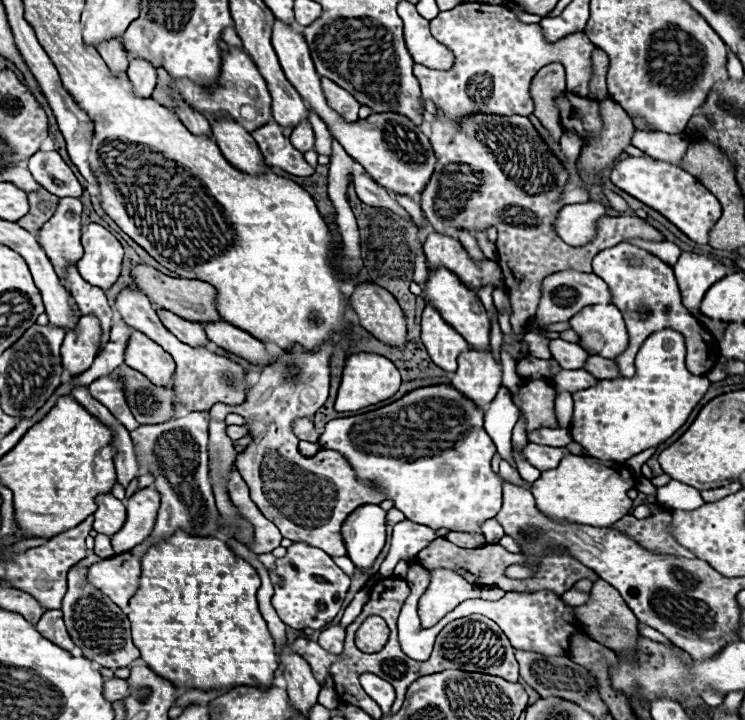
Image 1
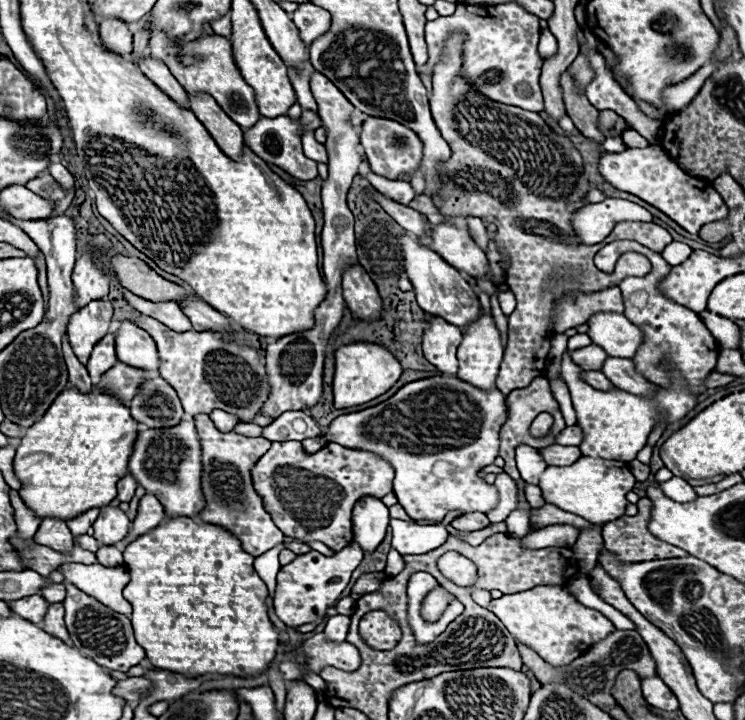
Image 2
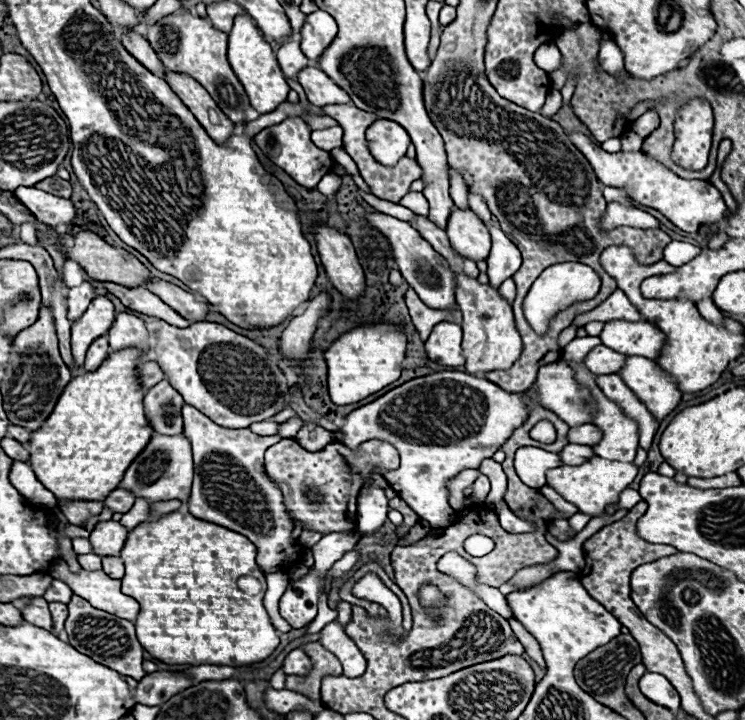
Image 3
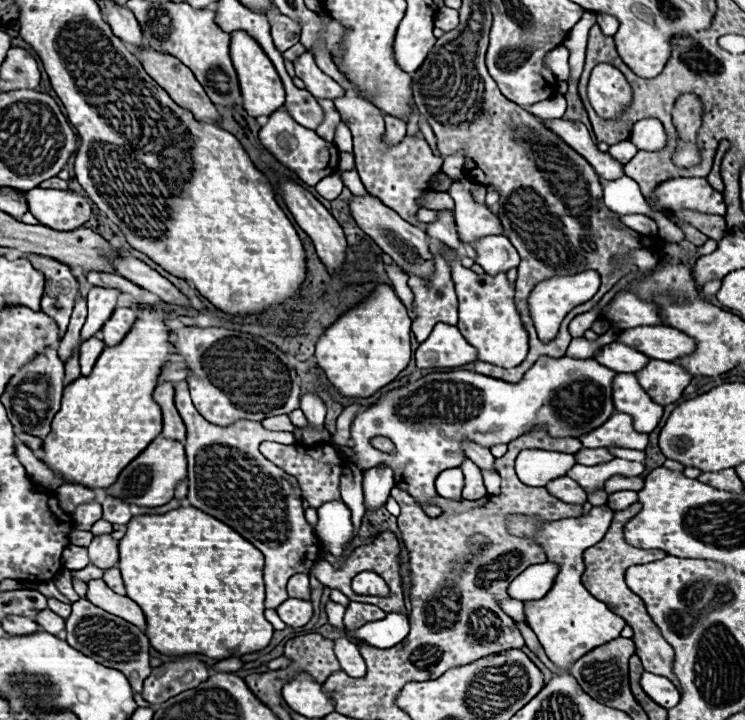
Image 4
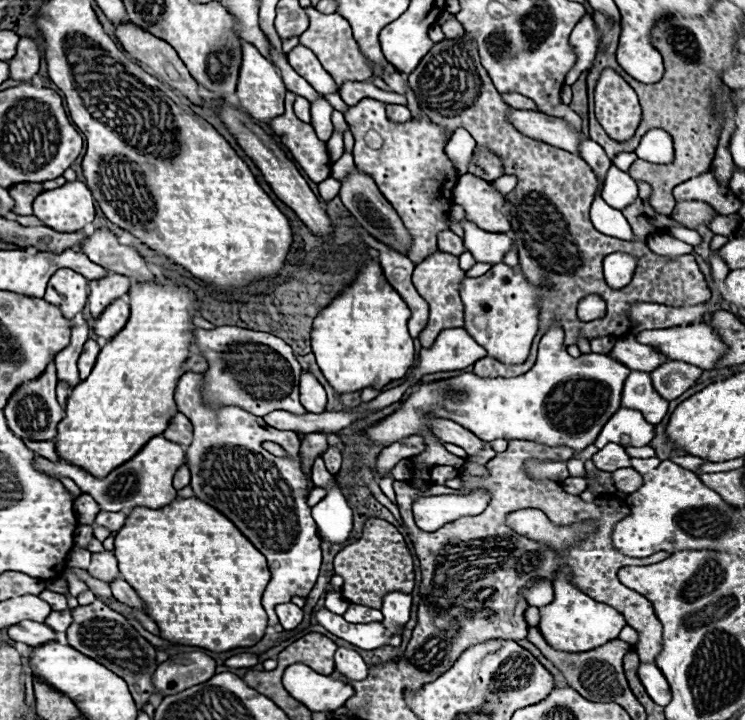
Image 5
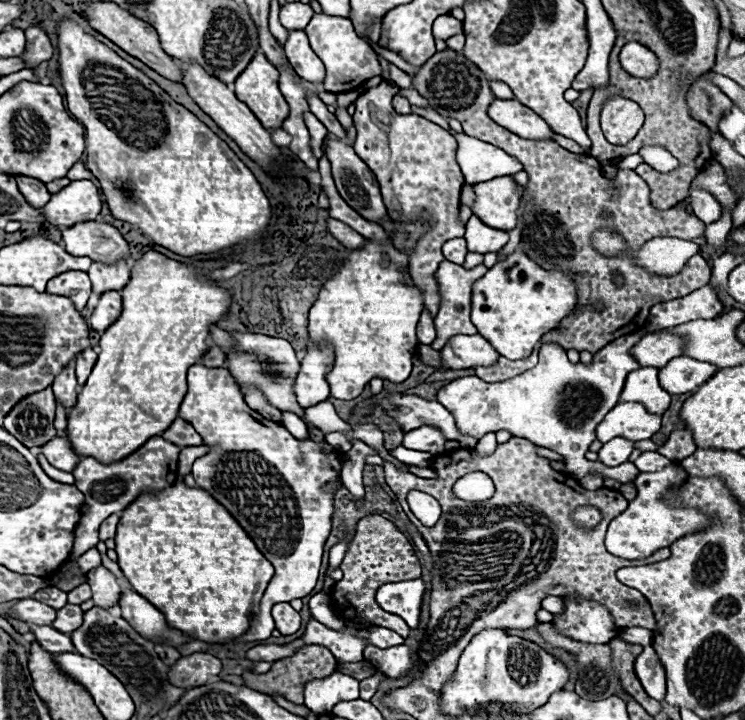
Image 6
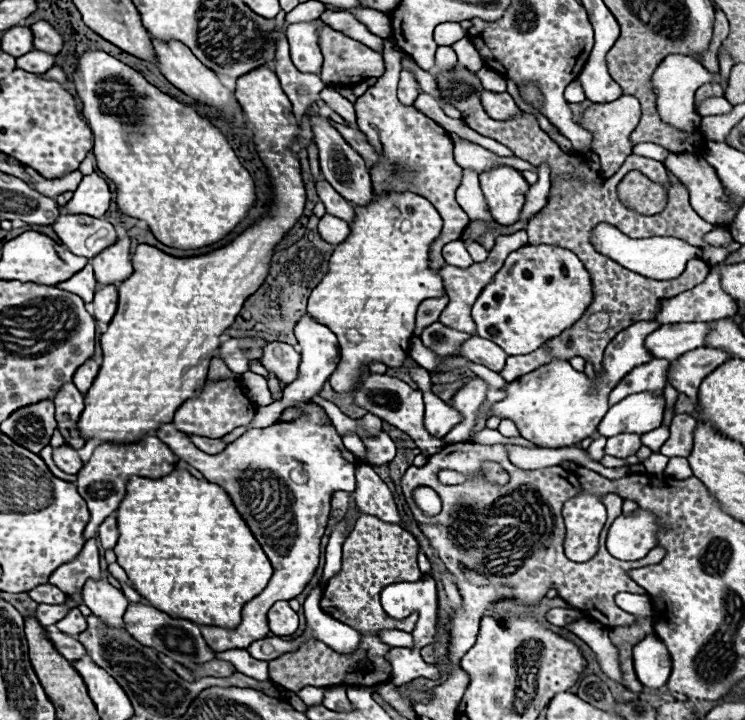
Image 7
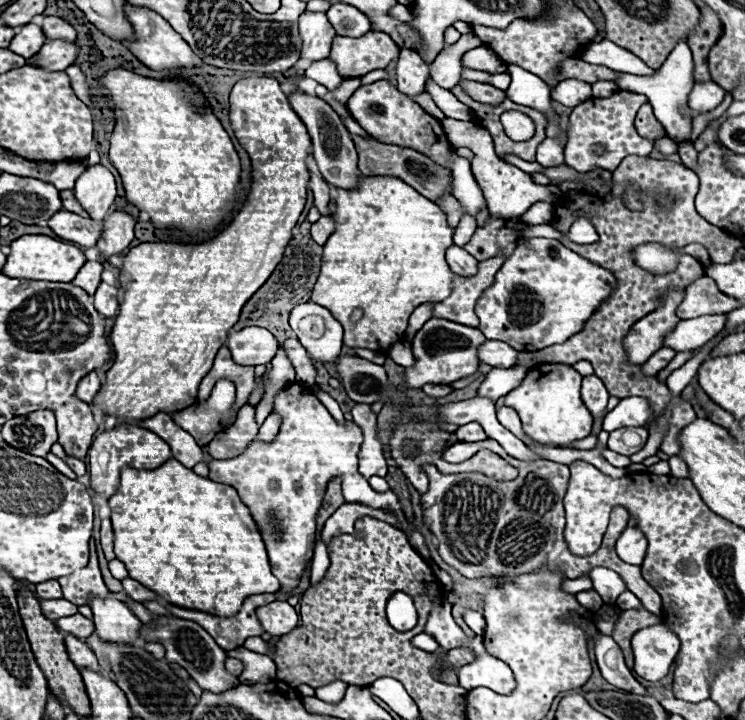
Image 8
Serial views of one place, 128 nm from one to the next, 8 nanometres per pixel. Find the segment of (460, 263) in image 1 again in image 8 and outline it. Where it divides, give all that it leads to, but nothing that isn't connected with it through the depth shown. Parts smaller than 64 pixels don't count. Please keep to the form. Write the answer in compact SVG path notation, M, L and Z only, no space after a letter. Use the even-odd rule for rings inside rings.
M444 118L440 122L442 122L444 134L448 136L448 142L452 146L468 146L474 152L472 174L474 174L478 186L484 192L484 198L486 198L486 204L488 204L488 210L490 210L492 216L510 220L510 218L522 216L536 202L550 202L554 206L556 200L560 200L560 196L564 196L558 186L536 184L530 174L522 172L520 168L516 168L516 166L512 166L508 162L502 162L494 154L494 142L492 142L490 132L480 128L478 124L474 124L474 122L460 122L460 120L454 120L454 118Z

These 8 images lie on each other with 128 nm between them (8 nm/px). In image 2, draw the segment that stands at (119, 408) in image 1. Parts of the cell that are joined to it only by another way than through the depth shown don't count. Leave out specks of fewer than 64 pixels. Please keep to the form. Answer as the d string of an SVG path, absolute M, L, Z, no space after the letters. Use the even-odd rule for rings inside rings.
M116 364L112 366L108 372L102 374L102 378L98 380L98 388L104 388L108 392L112 392L114 396L118 396L122 402L130 402L136 392L138 392L138 386L144 382L144 380L150 380L154 378L156 374L152 372L140 372L140 368L128 368L128 364Z

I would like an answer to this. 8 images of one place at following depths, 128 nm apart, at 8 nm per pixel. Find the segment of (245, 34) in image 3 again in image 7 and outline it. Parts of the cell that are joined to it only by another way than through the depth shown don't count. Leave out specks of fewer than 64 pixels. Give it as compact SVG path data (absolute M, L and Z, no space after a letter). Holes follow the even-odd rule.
M256 68L238 78L236 100L244 112L246 124L252 128L252 142L256 152L266 166L270 178L270 206L268 212L252 222L246 230L242 230L230 244L212 250L202 256L192 258L176 258L154 246L140 244L132 254L134 272L118 286L118 304L116 314L100 338L100 346L104 352L104 362L96 376L96 382L86 394L86 408L80 416L78 428L86 438L100 436L102 442L136 442L148 432L156 430L160 424L172 422L172 416L184 400L190 400L200 392L208 364L218 354L220 336L226 328L236 320L244 300L264 284L270 268L270 260L274 256L274 248L280 244L284 234L298 222L306 204L304 182L300 176L298 152L292 150L298 144L300 128L296 118L292 116L292 106L288 96L284 96L276 74L270 68Z

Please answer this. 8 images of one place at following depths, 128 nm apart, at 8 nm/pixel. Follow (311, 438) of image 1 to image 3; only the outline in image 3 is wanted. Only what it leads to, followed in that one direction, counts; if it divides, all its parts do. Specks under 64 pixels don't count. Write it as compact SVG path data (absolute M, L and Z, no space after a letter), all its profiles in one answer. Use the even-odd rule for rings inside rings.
M292 418L292 420L288 420L288 422L284 422L284 424L280 426L278 434L284 436L284 438L294 438L296 432L302 428L302 424L304 424L304 422L302 422L300 418Z

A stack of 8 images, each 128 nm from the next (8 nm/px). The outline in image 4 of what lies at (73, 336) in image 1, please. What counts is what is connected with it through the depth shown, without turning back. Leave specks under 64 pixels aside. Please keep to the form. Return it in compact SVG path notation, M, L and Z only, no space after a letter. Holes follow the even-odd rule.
M94 286L88 292L88 318L82 328L82 340L92 338L104 326L104 320L108 320L112 316L112 310L116 308L118 296L120 296L120 290L116 288ZM74 354L68 362L66 362L66 376L64 376L64 384L74 382L76 378L80 378L80 364L78 364L78 354Z

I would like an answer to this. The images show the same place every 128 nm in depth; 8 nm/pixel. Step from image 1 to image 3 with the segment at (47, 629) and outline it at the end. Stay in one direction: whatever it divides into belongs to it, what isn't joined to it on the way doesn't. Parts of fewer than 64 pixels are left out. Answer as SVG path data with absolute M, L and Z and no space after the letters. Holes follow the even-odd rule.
M50 602L50 612L52 612L54 628L56 628L56 630L64 630L64 620L68 618L68 608L66 608L66 604Z

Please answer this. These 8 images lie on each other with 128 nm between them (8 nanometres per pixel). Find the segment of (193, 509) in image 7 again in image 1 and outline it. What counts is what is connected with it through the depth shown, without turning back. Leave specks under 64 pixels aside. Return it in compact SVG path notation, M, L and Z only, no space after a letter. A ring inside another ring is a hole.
M174 532L170 540L152 544L142 562L140 588L130 598L130 624L134 644L140 648L142 660L162 678L174 686L218 690L224 686L254 686L268 688L278 668L274 654L274 640L258 610L256 592L260 588L258 572L242 558L238 558L224 540L196 538L188 532Z

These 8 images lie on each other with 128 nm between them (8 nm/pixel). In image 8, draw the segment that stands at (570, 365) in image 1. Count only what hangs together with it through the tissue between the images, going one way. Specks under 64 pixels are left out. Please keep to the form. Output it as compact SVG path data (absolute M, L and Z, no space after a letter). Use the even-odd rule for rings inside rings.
M726 314L698 316L698 318L690 318L690 320L680 320L676 330L672 330L664 338L664 346L674 348L676 352L700 348L710 338L714 338L720 330L724 330L726 320L728 320Z

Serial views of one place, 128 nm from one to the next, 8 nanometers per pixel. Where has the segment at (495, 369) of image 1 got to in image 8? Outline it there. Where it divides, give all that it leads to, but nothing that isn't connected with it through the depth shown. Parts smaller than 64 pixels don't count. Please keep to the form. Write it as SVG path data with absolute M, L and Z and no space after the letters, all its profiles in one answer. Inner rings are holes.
M526 238L516 246L496 274L494 284L478 300L478 328L488 340L508 342L520 352L536 352L552 344L562 344L580 332L614 288L616 278L612 272L584 260L584 256L572 252L560 240Z

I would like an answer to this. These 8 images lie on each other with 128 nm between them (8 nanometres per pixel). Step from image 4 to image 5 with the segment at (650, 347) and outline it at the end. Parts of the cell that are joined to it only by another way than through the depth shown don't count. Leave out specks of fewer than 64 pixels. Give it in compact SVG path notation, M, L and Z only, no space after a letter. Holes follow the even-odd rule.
M706 324L674 326L664 330L642 330L636 334L640 344L648 344L664 352L670 360L684 360L696 364L704 370L718 366L720 358L726 354L728 346Z

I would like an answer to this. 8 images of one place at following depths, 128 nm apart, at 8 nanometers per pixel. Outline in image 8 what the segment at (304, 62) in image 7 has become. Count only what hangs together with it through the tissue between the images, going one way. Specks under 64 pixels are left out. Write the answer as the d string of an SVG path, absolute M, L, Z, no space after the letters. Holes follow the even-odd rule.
M304 12L300 16L300 38L302 38L302 58L322 60L332 48L332 36L336 30L328 22L324 12Z

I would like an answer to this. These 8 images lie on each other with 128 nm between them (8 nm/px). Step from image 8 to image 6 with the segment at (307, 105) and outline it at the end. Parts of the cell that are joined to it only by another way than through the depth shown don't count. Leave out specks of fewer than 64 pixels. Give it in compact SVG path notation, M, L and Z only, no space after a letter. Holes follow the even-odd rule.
M328 134L326 136L326 156L330 160L330 166L332 166L332 178L334 178L334 184L340 192L340 196L358 212L362 214L366 220L370 222L380 222L384 216L386 216L386 206L382 202L382 196L380 196L380 188L378 188L378 182L376 182L376 176L372 174L372 170L356 156L354 148L344 144L342 140L338 140L336 136Z

